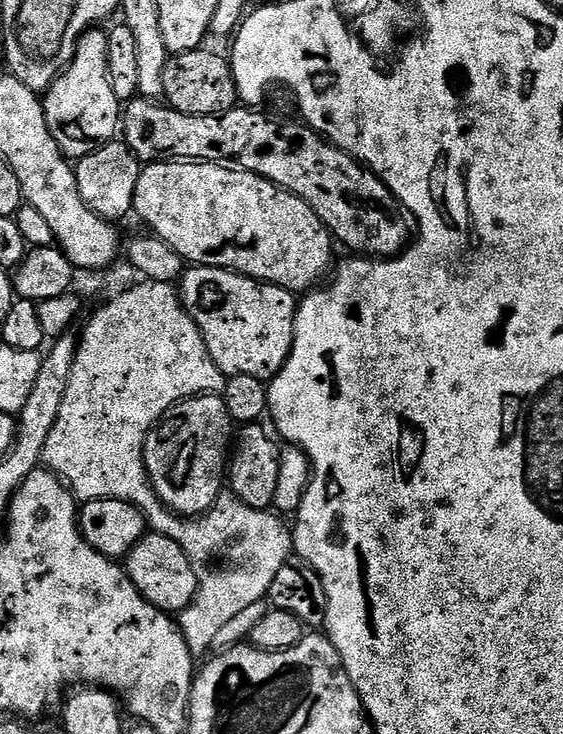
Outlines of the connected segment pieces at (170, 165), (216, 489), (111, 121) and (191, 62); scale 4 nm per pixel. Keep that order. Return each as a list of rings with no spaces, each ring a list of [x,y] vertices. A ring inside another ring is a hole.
[[[152,162],[141,167],[138,186],[134,190],[134,202],[132,203],[135,215],[140,215],[148,223],[147,231],[156,236],[162,242],[166,242],[177,254],[180,255],[189,265],[201,268],[226,268],[233,272],[239,272],[242,276],[248,276],[252,280],[258,280],[262,284],[273,284],[284,288],[293,294],[304,294],[315,289],[325,279],[324,271],[332,264],[332,244],[334,237],[328,231],[323,222],[314,214],[314,210],[302,198],[298,198],[285,188],[279,188],[271,184],[266,178],[262,178],[253,172],[245,172],[242,168],[229,166],[224,162]]]
[[[201,394],[193,396],[190,400],[181,400],[179,404],[175,404],[163,420],[152,429],[150,435],[144,440],[144,469],[148,471],[148,480],[152,484],[152,488],[156,491],[156,496],[162,501],[165,509],[170,513],[177,512],[175,515],[180,518],[199,518],[208,512],[214,505],[216,500],[222,494],[223,486],[226,484],[226,465],[230,460],[230,449],[234,444],[234,421],[230,413],[226,410],[226,402],[223,395],[220,394]]]
[[[103,27],[89,28],[83,32],[76,43],[74,58],[42,96],[50,134],[54,134],[54,142],[58,142],[64,155],[73,161],[81,160],[100,145],[109,143],[122,124],[122,102],[114,94],[114,86],[110,86],[108,77],[107,41],[108,34]]]
[[[177,52],[169,55],[162,74],[163,99],[182,114],[191,116],[221,116],[229,108],[237,107],[236,83],[232,66],[227,59],[212,52]]]

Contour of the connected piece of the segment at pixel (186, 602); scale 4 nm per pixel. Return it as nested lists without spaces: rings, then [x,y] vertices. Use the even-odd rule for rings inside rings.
[[[156,532],[153,534],[144,535],[140,541],[132,547],[131,552],[127,553],[126,571],[128,577],[134,582],[134,586],[138,586],[145,598],[154,605],[155,608],[160,608],[163,612],[169,614],[179,614],[185,608],[190,606],[190,602],[196,597],[198,587],[198,572],[197,569],[188,561],[186,554],[182,550],[182,546],[178,546],[175,535],[168,534],[163,536],[162,533]]]

